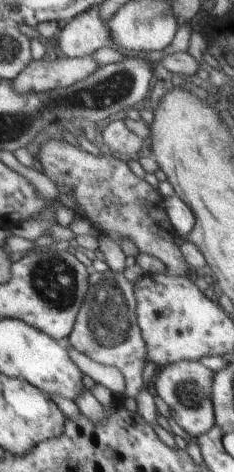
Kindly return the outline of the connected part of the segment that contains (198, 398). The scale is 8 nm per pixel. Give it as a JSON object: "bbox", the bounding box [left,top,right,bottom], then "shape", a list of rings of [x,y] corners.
{"bbox":[155,360,214,441],"shape":[[[183,360],[163,366],[155,379],[157,395],[170,407],[172,417],[179,427],[195,441],[214,424],[214,409],[210,398],[213,374],[199,360]]]}

